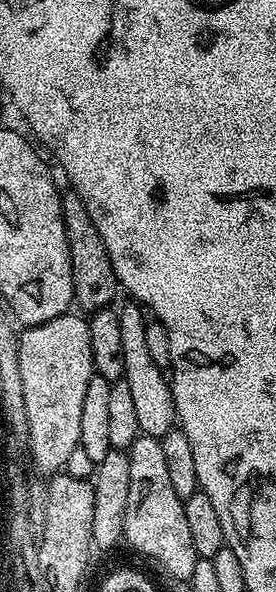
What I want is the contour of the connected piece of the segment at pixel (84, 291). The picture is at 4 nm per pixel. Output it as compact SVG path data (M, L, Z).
M73 189L67 190L62 195L62 220L68 241L68 257L72 261L74 303L82 306L81 310L86 313L111 306L115 302L113 299L120 295L120 284L112 269L108 249L104 249L104 240L100 238L96 225L92 225L92 217L88 217L88 209L84 209L84 201L80 201L80 197Z

